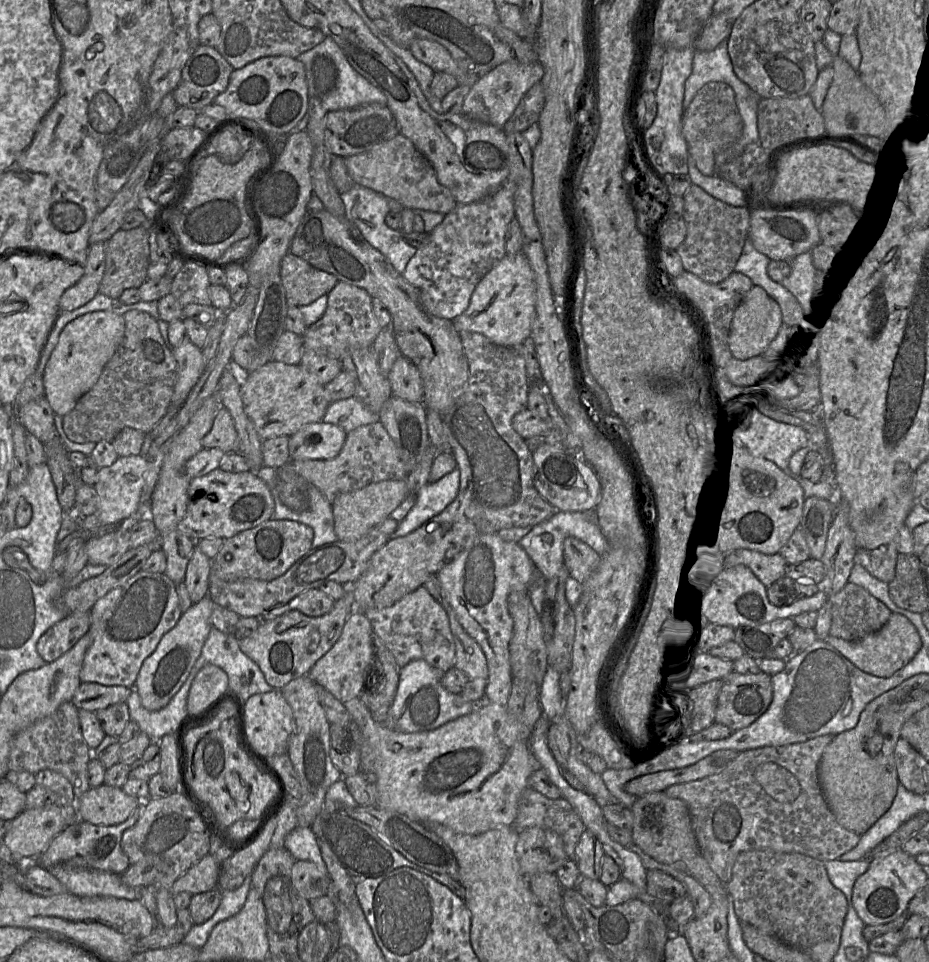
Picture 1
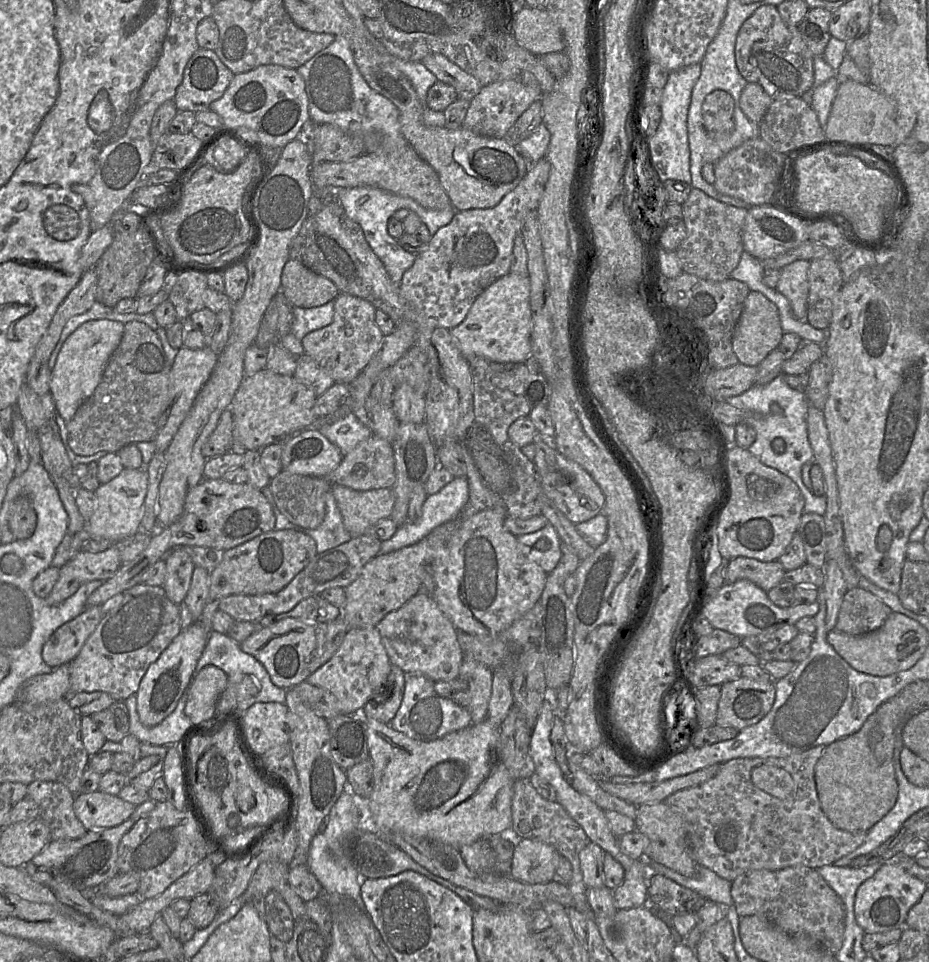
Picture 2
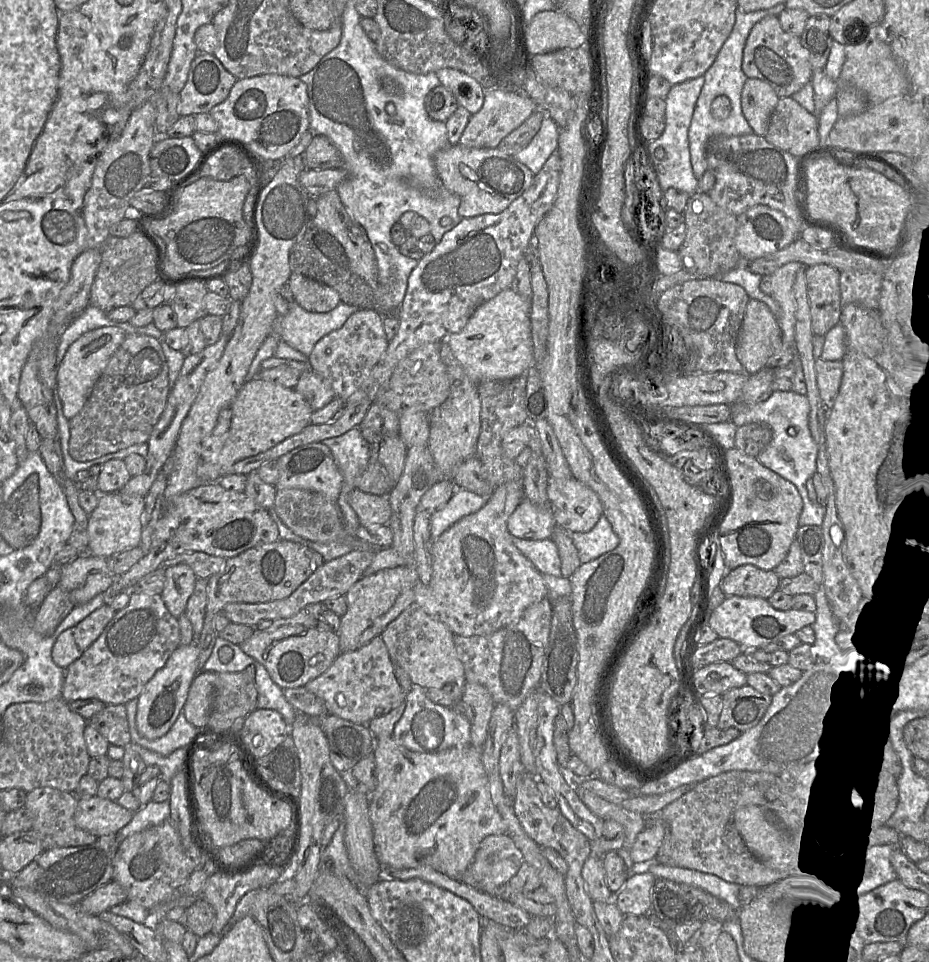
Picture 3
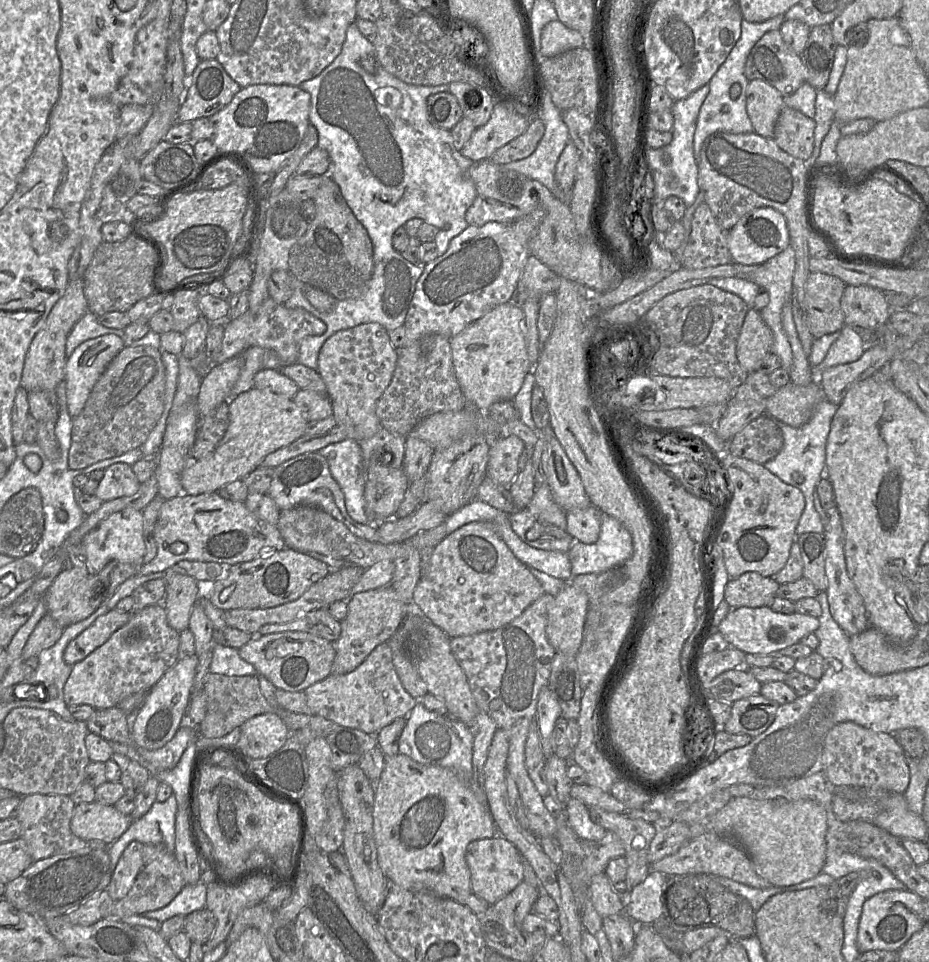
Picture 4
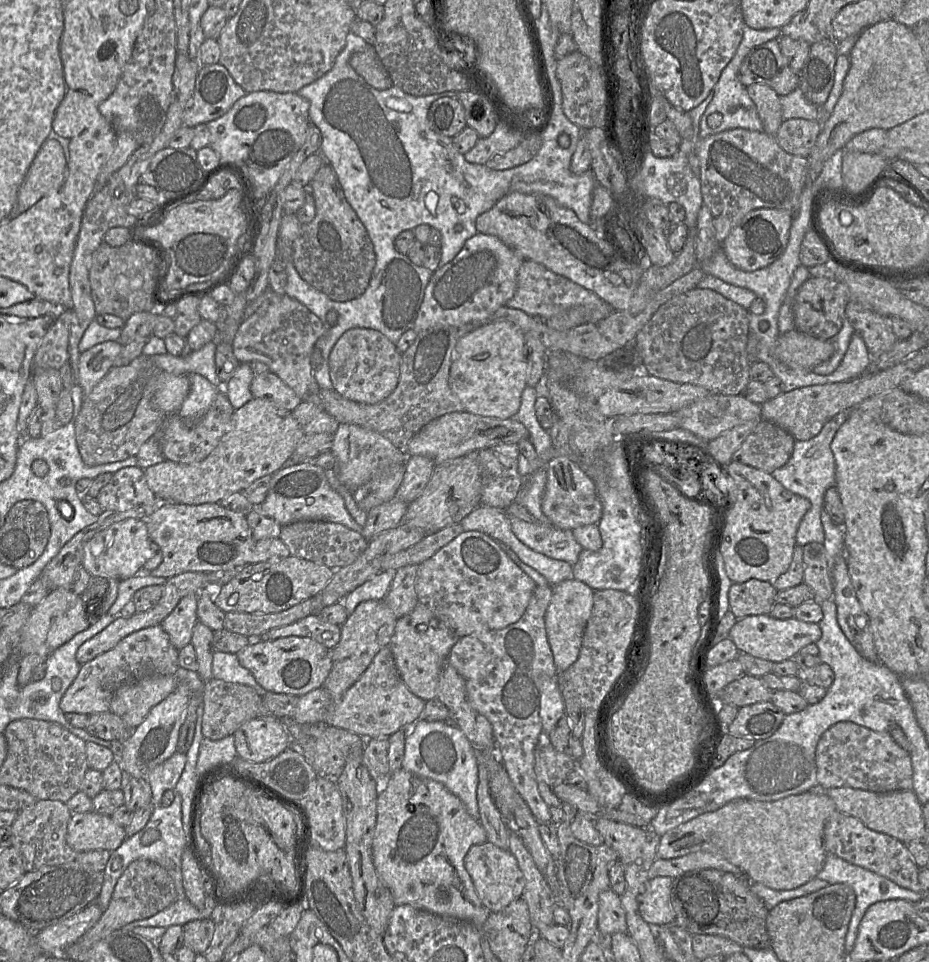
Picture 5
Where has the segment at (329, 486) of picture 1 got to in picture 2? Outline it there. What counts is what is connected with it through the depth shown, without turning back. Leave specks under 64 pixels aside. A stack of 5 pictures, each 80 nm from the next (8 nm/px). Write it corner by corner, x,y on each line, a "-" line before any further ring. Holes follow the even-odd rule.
371,434
343,456
340,465
329,473
325,480
331,485
340,484
357,491
391,488
396,481
395,456
392,444

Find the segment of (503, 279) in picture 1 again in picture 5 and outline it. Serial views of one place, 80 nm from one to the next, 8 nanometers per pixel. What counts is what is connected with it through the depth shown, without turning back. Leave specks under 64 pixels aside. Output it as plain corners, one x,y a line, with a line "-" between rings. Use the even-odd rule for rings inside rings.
490,322
464,335
455,345
449,385
467,412
499,419
514,418
527,386
527,377
524,334
511,322

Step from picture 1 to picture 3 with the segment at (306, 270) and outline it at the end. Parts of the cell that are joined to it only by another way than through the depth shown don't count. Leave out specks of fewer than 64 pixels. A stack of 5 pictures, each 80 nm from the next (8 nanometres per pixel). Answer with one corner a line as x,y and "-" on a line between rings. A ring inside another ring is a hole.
292,272
287,282
294,301
310,312
329,312
340,303
340,297
333,288

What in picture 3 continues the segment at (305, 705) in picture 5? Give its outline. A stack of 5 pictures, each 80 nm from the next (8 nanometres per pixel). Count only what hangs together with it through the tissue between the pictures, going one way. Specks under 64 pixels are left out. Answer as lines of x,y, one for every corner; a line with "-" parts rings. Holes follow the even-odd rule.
381,636
357,650
341,652
323,674
305,687
324,701
328,714
363,725
405,703
407,693
396,678
394,664

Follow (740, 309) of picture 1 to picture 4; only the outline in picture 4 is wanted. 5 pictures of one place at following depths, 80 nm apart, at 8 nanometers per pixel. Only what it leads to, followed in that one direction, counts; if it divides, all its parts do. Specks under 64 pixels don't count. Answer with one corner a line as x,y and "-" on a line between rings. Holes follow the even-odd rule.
749,308
736,343
736,356
748,372
756,371
771,352
774,338
770,327
763,321
760,311

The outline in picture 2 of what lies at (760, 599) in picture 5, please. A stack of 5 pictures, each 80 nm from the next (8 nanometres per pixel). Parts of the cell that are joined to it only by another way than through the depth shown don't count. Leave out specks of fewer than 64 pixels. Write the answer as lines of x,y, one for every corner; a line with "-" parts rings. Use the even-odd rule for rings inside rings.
739,556
727,561
725,583
747,579
768,592
783,581
785,571
779,560
763,562
755,558

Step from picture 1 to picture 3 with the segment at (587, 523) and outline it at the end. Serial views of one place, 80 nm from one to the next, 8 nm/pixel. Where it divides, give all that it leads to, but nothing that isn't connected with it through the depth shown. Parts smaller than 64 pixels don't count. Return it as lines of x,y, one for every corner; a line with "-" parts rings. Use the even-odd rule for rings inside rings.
512,536
512,541
540,573
561,576
558,547
552,538
538,540

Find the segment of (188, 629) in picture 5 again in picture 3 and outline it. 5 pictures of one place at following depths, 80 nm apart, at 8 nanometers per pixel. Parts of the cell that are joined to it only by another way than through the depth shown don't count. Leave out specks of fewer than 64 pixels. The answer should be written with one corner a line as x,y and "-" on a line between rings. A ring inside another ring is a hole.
185,564
165,567
164,573
165,583
160,595
170,614
178,619
186,610
187,601
195,587
196,576

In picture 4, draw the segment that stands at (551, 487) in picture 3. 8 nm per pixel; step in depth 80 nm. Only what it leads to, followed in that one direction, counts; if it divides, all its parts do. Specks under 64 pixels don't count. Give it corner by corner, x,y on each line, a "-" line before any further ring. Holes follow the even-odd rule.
594,505
581,510
566,513
566,531
574,540
584,544
593,544
599,538
601,511

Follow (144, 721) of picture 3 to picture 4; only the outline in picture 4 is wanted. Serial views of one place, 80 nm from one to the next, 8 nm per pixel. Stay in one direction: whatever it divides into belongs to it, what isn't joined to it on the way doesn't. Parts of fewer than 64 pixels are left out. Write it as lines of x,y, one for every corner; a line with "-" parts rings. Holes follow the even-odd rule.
195,654
178,659
175,665
148,690
133,726
132,739
138,747
156,750
174,737
187,711
196,667
197,655

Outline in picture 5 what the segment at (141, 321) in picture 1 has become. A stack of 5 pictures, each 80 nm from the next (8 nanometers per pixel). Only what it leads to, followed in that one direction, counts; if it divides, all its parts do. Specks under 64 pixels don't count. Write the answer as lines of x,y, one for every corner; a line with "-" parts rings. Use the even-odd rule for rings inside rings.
141,354
126,366
112,367
84,398
75,421
75,436
80,455
86,465
107,464
136,456
141,446
162,426
166,415
153,403
156,379
160,372
165,371
159,370
150,356

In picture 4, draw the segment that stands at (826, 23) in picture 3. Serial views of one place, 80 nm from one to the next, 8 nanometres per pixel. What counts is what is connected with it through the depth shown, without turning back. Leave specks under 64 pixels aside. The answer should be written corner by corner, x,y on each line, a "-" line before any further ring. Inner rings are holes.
831,25
810,29
807,44
800,56
806,68
806,82
816,90
824,89
828,83
837,46

